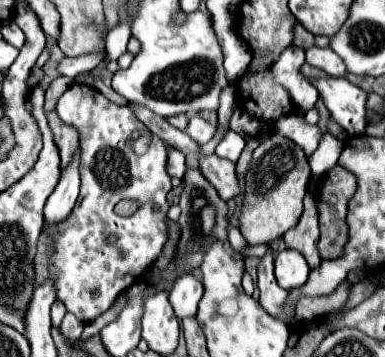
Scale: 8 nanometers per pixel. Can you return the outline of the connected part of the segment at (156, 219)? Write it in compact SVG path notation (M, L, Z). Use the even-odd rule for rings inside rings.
M71 84L57 100L55 112L63 124L77 128L79 132L81 194L67 222L63 222L55 230L49 230L47 226L43 228L35 262L35 284L47 280L47 276L53 274L55 266L57 298L67 306L67 312L75 314L81 322L93 322L97 316L111 308L111 304L117 300L121 292L145 280L151 264L159 258L169 238L167 192L171 190L171 176L167 174L167 146L161 142L161 138L151 134L143 126L143 122L137 122L129 106L117 106L109 102L99 90L87 84ZM123 198L139 202L139 210L131 218L119 218L113 212L115 204ZM153 206L159 206L159 212L155 212ZM109 234L117 234L119 240L115 244L107 244Z

